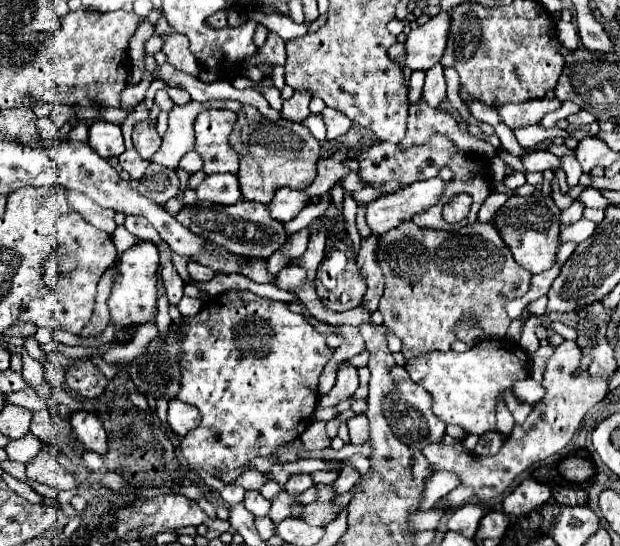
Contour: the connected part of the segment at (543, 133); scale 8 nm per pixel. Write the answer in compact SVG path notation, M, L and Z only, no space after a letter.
M540 123L517 128L517 130L515 130L515 138L517 138L517 142L519 142L524 149L532 149L544 140L552 140L555 137L565 138L567 134L571 134L571 136L577 138L577 140L583 140L585 136L589 136L587 132L568 132L567 130L561 130L556 126L544 128Z

